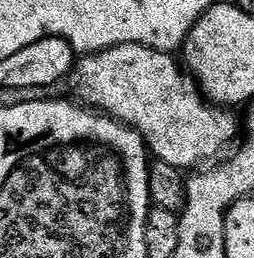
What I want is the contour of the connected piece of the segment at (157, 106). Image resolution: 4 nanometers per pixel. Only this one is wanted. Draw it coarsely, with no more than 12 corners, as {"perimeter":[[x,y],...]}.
{"perimeter":[[123,44],[77,59],[79,103],[181,170],[237,139],[171,52]]}

